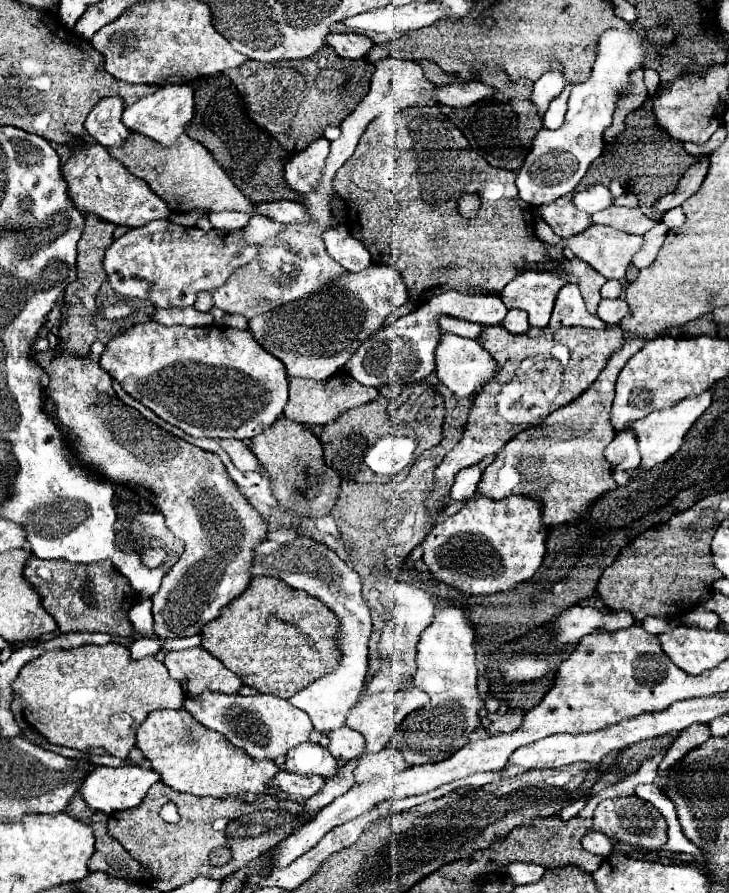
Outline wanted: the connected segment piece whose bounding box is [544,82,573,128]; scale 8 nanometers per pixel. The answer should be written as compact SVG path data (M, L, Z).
M567 82L562 94L550 102L544 114L544 128L560 128L564 124L564 114L567 111L567 101L572 85L573 83Z

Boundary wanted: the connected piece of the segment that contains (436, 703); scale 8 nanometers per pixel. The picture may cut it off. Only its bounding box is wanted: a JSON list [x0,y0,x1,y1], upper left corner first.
[390,598,484,766]

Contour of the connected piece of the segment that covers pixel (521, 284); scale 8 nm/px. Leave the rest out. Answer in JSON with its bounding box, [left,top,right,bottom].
[500,272,566,328]

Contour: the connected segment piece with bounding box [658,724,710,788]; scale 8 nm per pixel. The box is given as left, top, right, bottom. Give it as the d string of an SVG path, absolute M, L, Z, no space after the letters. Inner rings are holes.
M692 724L690 728L678 732L678 736L672 742L668 754L660 762L660 768L658 768L658 786L664 788L668 784L668 778L666 778L666 770L668 768L672 768L678 760L682 760L690 748L700 746L708 738L710 738L710 726L708 724Z

